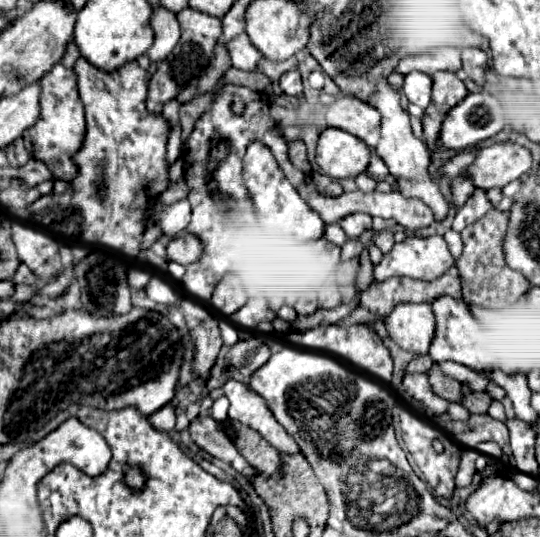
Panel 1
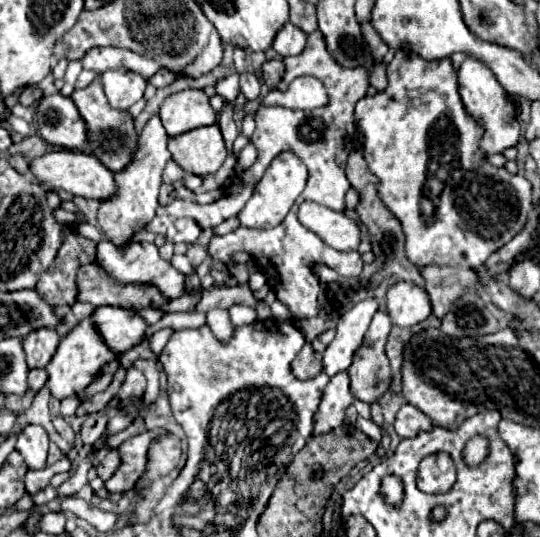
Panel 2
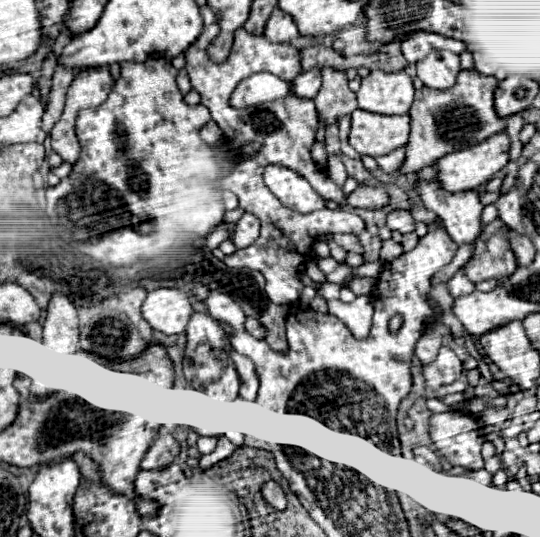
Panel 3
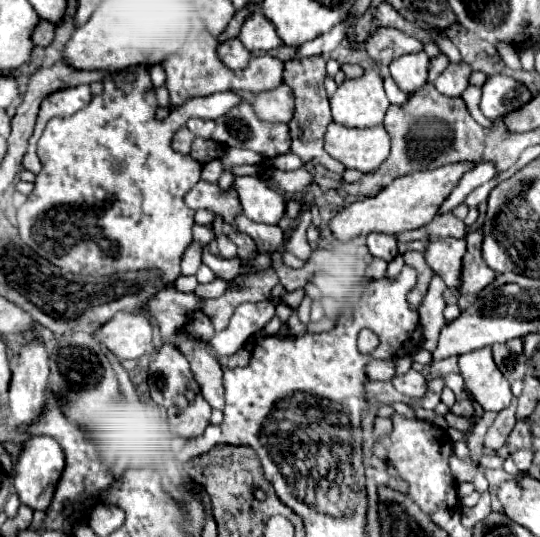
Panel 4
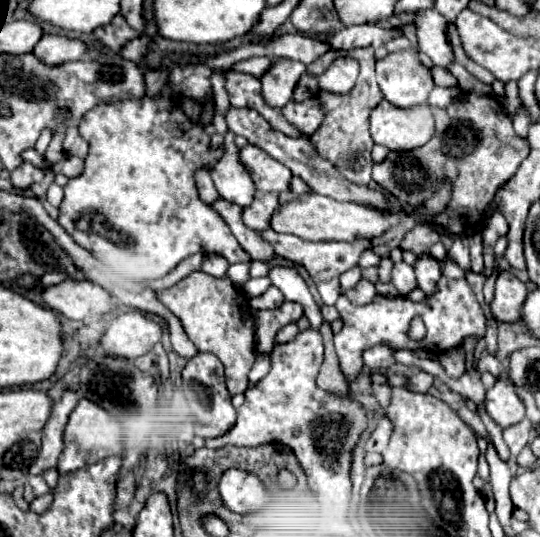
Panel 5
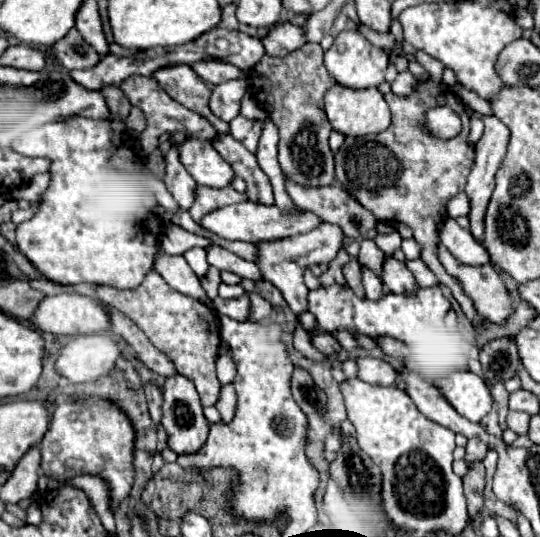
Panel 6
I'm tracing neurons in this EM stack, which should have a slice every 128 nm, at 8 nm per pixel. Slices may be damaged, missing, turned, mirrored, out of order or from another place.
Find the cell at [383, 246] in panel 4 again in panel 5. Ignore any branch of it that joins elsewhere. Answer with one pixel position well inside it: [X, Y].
[428, 270]

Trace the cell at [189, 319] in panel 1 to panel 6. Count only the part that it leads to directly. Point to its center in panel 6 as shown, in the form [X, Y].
[187, 429]

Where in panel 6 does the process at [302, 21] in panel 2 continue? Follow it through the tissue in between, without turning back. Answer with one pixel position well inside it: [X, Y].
[226, 101]

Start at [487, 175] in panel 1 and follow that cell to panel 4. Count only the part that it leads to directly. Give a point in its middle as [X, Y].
[411, 202]

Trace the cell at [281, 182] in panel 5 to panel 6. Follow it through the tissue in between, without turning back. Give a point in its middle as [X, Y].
[200, 159]

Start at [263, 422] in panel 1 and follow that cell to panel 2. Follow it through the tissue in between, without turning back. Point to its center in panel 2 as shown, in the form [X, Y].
[329, 413]

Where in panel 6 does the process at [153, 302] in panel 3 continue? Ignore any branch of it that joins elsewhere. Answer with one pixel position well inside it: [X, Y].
[90, 357]

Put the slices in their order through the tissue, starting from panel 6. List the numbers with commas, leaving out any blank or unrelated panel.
6, 5, 4, 3, 2, 1

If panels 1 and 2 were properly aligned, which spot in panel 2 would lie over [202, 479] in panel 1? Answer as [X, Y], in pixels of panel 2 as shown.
[368, 479]

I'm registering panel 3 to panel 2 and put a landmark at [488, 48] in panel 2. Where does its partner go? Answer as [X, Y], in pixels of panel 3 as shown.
[78, 50]

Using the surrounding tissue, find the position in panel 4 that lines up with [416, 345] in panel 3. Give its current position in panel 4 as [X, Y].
[388, 361]

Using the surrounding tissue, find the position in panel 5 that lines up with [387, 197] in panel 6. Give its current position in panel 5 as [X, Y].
[428, 210]

